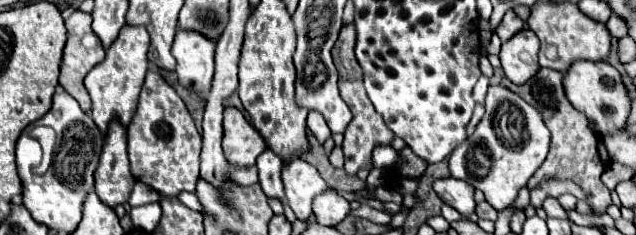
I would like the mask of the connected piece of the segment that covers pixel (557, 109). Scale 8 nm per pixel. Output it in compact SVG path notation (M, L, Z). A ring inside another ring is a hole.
M540 69L526 85L510 85L510 81L506 81L506 77L502 79L502 85L508 87L510 91L514 91L516 95L520 95L530 105L540 109L542 119L552 137L548 157L542 163L542 167L534 173L534 177L528 181L528 187L534 189L544 179L574 181L588 193L588 203L594 207L594 211L604 213L606 207L612 203L612 199L610 199L610 189L602 183L600 175L608 167L610 157L606 153L606 147L602 145L602 137L596 137L596 133L590 131L588 119L582 113L578 113L566 99L564 87L562 87L562 73L558 73L554 69Z

